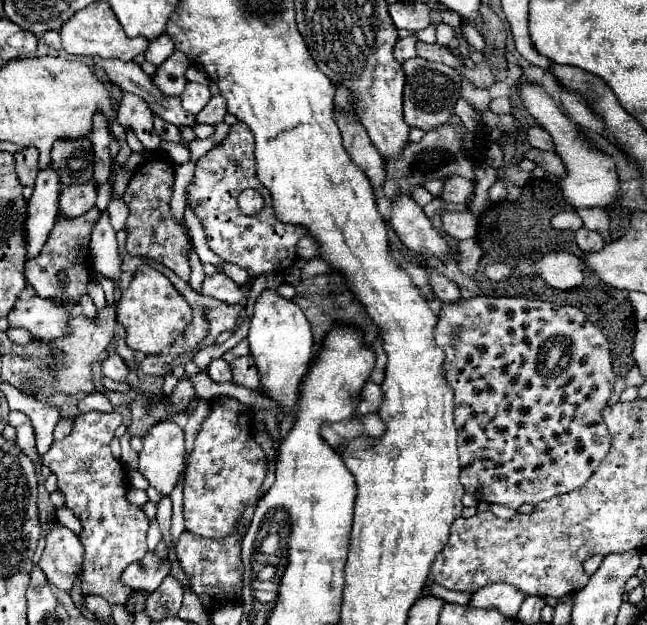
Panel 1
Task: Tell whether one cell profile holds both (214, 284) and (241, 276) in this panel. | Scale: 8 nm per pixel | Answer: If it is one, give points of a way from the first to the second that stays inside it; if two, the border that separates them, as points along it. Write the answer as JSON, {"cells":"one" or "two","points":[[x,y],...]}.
{"cells":"two","points":[[221,272],[227,275],[229,279],[232,279],[234,282],[240,284]]}

